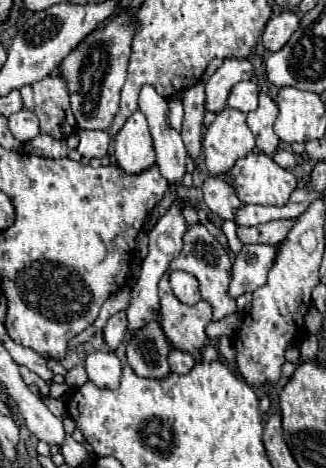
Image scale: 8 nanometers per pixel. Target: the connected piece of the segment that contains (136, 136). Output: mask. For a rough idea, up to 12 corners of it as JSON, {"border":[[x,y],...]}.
{"border":[[136,110],[114,138],[128,174],[156,162],[146,116]]}

